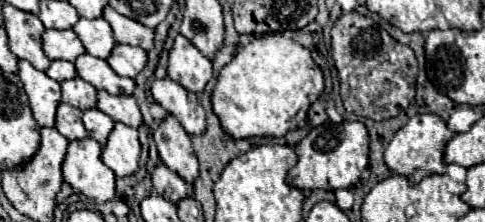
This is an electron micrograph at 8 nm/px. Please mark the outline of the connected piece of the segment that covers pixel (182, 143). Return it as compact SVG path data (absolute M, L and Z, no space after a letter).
M167 116L153 134L163 164L179 174L187 184L193 184L199 176L197 156L191 146L191 136L177 124L173 116Z

